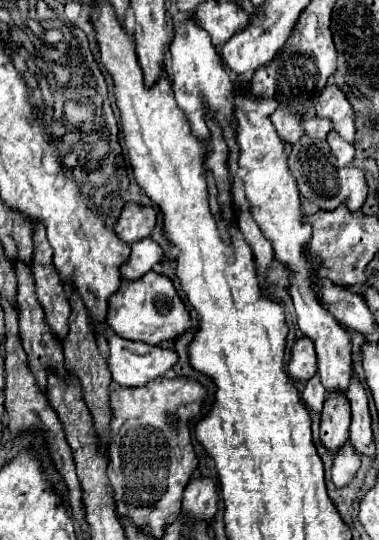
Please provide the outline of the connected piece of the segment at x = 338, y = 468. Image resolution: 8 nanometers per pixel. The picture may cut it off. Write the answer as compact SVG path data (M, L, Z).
M344 444L336 456L334 456L334 466L332 466L332 482L336 488L348 486L360 468L360 456L352 452L350 444Z

